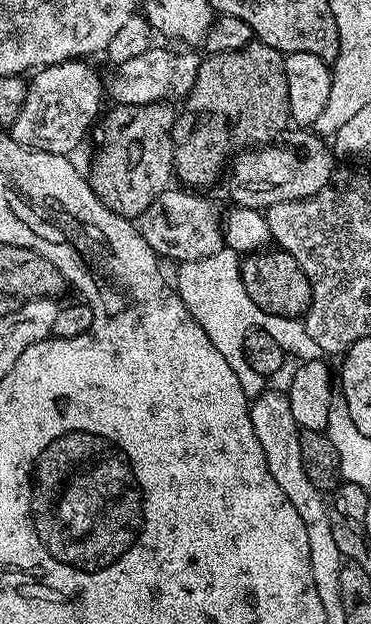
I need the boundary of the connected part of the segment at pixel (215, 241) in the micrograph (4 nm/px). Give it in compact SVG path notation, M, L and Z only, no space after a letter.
M176 186L168 187L158 199L136 219L136 227L157 257L170 258L175 263L205 259L225 249L222 237L222 216L217 206L196 192Z

